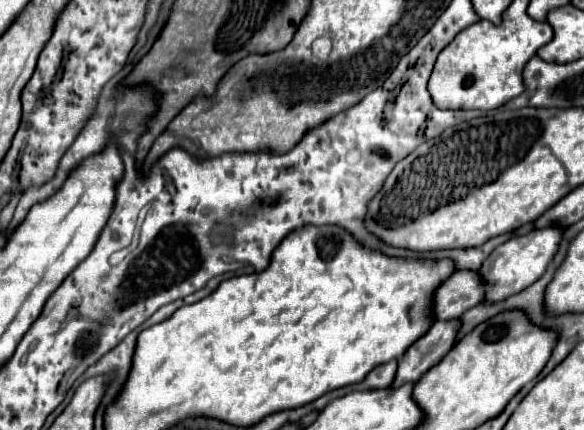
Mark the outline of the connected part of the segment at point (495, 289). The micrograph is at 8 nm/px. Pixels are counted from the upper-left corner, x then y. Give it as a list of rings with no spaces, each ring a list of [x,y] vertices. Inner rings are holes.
[[[552,225],[552,227],[544,227],[544,229],[534,229],[526,235],[520,237],[512,237],[510,241],[502,243],[500,247],[496,247],[492,251],[492,255],[484,261],[484,265],[478,269],[480,275],[484,279],[488,279],[490,287],[486,291],[486,299],[488,301],[502,301],[514,293],[520,293],[522,289],[526,289],[528,285],[532,285],[534,281],[538,281],[546,267],[552,263],[560,243],[562,243],[562,235],[564,235],[564,227],[560,225]]]

